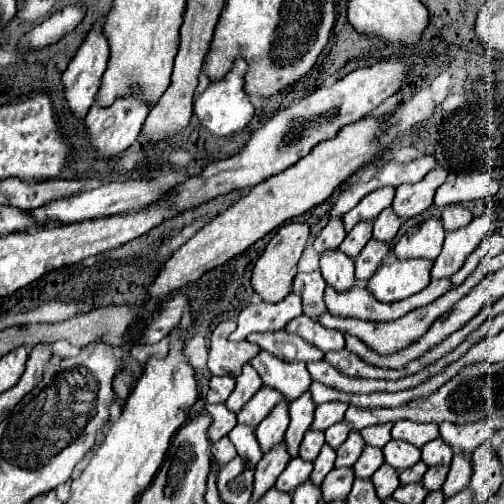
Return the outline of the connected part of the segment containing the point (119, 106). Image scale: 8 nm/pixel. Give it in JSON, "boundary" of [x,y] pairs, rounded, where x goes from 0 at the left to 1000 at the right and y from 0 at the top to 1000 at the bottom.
{"boundary":[[[272,190],[236,194],[216,214],[196,214],[192,206],[185,206],[173,234],[169,234],[169,250],[173,250],[181,290],[196,302],[200,313],[224,313],[232,306],[240,306],[244,298],[252,298],[272,278],[292,226],[296,226],[296,214]]]}

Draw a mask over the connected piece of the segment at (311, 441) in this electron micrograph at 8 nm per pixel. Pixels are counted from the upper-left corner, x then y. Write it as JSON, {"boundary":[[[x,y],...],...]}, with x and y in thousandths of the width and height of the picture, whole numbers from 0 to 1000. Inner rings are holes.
{"boundary":[[[609,853],[605,857],[605,869],[597,877],[597,889],[593,889],[593,905],[601,913],[625,913],[637,885],[645,881],[645,861],[641,857],[629,857],[629,853]]]}

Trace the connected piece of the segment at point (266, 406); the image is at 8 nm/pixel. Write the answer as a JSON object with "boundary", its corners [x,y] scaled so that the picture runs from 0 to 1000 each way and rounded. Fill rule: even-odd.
{"boundary":[[[522,766],[470,821],[474,841],[490,841],[490,845],[510,845],[542,810],[546,802],[554,802],[562,794],[558,778],[546,778],[542,770]]]}

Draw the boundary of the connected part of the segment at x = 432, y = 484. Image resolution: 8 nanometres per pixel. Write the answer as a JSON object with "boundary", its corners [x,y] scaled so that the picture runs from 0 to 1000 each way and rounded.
{"boundary":[[[863,925],[863,929],[851,929],[851,937],[839,944],[839,964],[855,976],[855,972],[871,972],[887,948],[887,937],[891,937],[891,925]]]}

